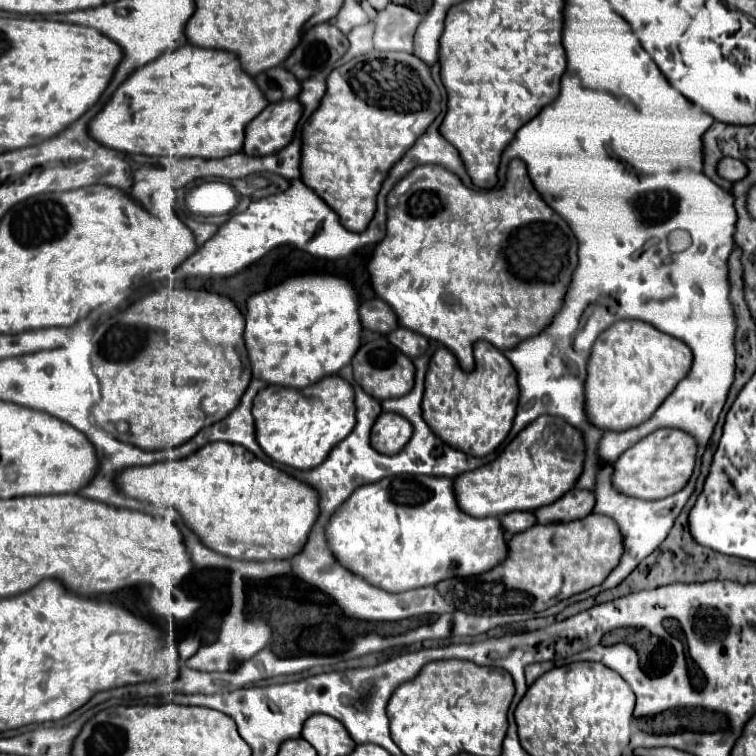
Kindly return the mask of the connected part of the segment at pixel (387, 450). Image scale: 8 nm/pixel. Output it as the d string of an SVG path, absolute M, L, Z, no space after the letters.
M380 413L370 433L370 445L384 455L394 455L408 443L410 435L412 425L406 419L396 413Z

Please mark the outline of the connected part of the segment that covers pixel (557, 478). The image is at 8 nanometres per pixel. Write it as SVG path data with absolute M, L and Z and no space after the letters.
M542 415L524 427L500 455L462 479L452 479L458 507L472 517L500 517L510 511L534 511L560 499L570 491L582 473L584 441L582 433L566 421Z

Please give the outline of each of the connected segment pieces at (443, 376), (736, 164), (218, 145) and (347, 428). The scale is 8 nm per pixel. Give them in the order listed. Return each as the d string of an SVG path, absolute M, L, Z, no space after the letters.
M478 341L474 345L474 359L474 371L464 373L448 349L438 347L434 351L426 371L422 417L446 445L474 457L484 457L498 449L512 427L518 403L518 383L514 367L510 367L510 361L494 345Z
M724 157L724 159L718 161L716 171L718 171L718 175L720 175L722 179L734 183L734 181L738 181L738 179L742 179L742 177L746 175L746 165L744 165L742 161L738 161L738 159Z
M182 45L160 55L154 63L138 67L110 97L100 113L88 123L88 135L114 151L130 155L172 155L172 157L226 157L238 153L244 143L246 125L266 107L254 79L246 75L238 59L228 51Z
M330 375L312 387L298 391L268 385L258 391L252 407L256 441L262 451L276 463L302 471L314 469L354 429L354 411L356 407L352 385L338 375Z

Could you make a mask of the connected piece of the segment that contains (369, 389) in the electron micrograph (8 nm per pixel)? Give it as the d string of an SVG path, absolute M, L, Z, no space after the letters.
M380 337L380 339L374 339L370 343L364 343L354 359L352 359L352 373L354 373L354 381L374 399L378 401L384 401L384 399L392 399L392 397L402 397L406 395L412 385L414 385L414 365L412 361L402 353L398 351L388 339Z

